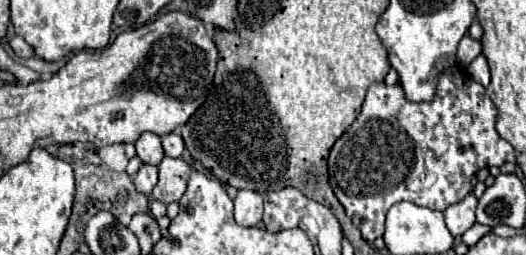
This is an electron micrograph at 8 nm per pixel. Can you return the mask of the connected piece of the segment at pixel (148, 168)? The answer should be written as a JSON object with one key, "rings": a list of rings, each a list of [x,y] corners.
{"rings":[[[141,165],[141,169],[133,177],[133,183],[135,183],[135,187],[137,187],[139,193],[151,195],[153,187],[157,185],[157,167],[153,167],[153,165]]]}

